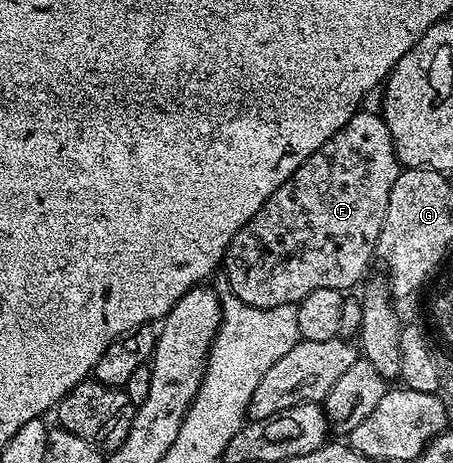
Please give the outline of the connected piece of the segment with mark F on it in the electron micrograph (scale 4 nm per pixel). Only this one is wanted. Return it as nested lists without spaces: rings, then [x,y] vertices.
[[[362,110],[355,112],[353,118],[349,118],[349,122],[345,122],[345,126],[341,126],[341,130],[337,130],[337,134],[333,134],[333,138],[329,138],[329,142],[322,144],[285,183],[277,186],[275,194],[266,200],[261,206],[261,210],[257,210],[257,214],[253,214],[253,218],[249,218],[249,222],[245,222],[245,226],[241,226],[241,230],[237,230],[233,242],[229,242],[221,265],[221,272],[227,275],[227,284],[231,287],[228,288],[230,295],[241,298],[243,302],[251,306],[272,308],[285,304],[298,305],[303,296],[313,294],[313,290],[325,290],[326,288],[354,289],[351,287],[366,274],[367,263],[370,262],[371,256],[373,260],[376,255],[381,226],[385,222],[385,210],[389,207],[389,190],[393,190],[393,182],[397,182],[400,171],[401,165],[393,150],[393,138],[389,134],[389,126],[383,121],[382,115],[379,112]]]

